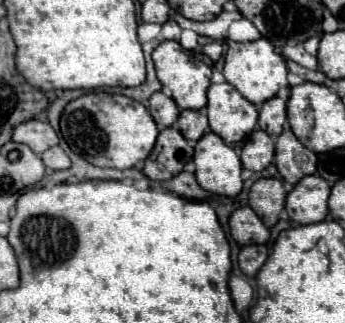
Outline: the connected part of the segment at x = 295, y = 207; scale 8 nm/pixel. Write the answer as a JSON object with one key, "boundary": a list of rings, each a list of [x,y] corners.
{"boundary":[[[311,174],[301,178],[301,182],[295,184],[295,188],[287,194],[285,210],[289,212],[291,222],[295,224],[313,224],[325,220],[329,208],[329,184],[319,176]]]}

